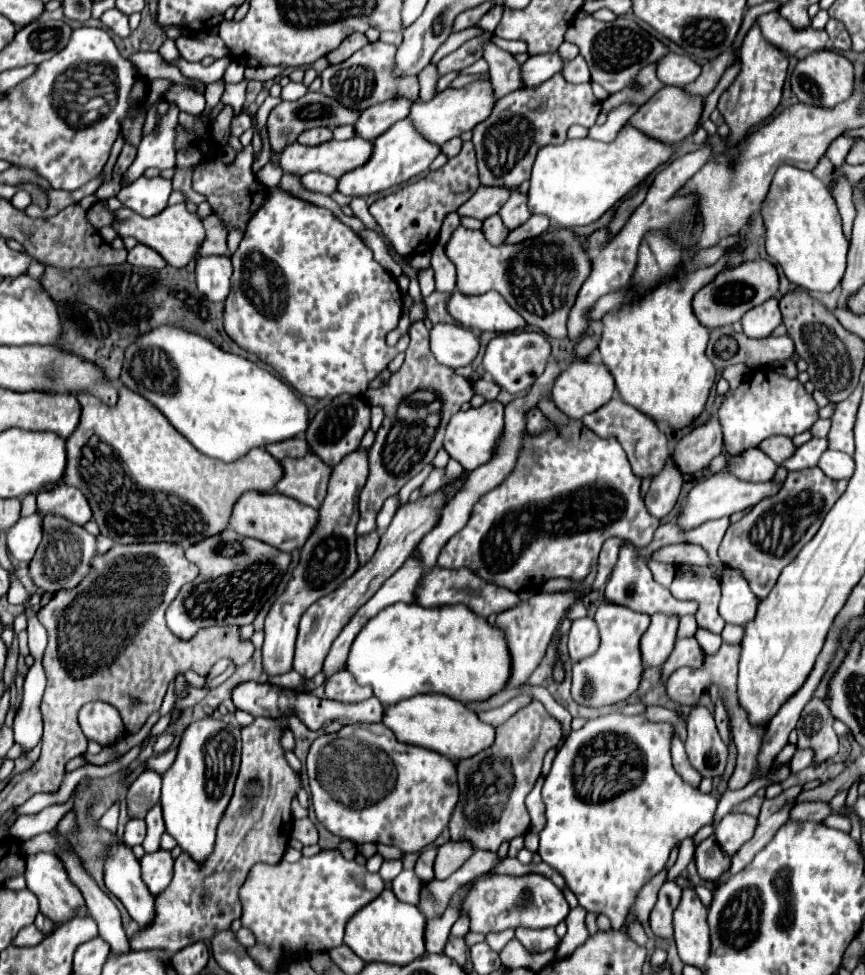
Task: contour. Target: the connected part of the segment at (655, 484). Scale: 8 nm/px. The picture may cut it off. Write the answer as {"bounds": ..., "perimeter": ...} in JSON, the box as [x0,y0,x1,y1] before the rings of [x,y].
{"bounds":[646,456,682,518],"perimeter":[[[670,456],[664,468],[652,478],[650,490],[646,494],[648,512],[656,518],[664,518],[674,508],[680,488],[682,488],[682,472]]]}

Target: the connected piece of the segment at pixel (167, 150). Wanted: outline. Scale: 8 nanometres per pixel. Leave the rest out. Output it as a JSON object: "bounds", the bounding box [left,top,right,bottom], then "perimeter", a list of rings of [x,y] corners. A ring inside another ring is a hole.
{"bounds":[122,102,178,184],"perimeter":[[[168,102],[166,114],[160,116],[158,128],[142,138],[138,146],[138,154],[130,168],[124,172],[122,180],[126,184],[134,182],[142,176],[146,168],[174,168],[176,166],[176,126],[178,126],[178,106]]]}

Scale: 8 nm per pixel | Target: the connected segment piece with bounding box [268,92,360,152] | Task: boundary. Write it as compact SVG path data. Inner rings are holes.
M306 92L306 96L294 100L294 102L280 102L276 108L272 108L270 116L268 116L268 138L272 148L278 152L280 148L284 148L284 144L292 144L300 132L308 130L308 128L316 128L316 126L326 126L326 128L336 128L342 124L354 124L356 116L360 116L360 112L352 112L340 104L336 104L336 100L324 96L322 92Z

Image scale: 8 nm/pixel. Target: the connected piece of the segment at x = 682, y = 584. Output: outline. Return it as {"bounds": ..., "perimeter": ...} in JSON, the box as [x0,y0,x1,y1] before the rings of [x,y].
{"bounds":[669,566,726,634],"perimeter":[[[685,566],[686,570],[677,575],[669,587],[671,594],[680,600],[696,600],[700,606],[700,612],[696,616],[698,626],[720,634],[726,626],[718,612],[722,598],[720,582],[712,576],[710,568],[698,568],[696,572],[692,572],[690,566]]]}

